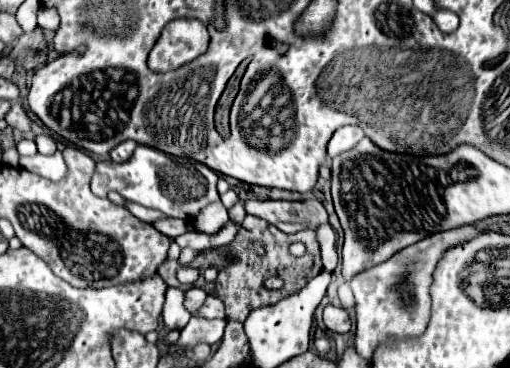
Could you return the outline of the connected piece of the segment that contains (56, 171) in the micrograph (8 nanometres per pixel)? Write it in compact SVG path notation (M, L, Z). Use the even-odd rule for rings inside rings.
M55 151L53 155L33 155L33 157L19 157L19 165L35 175L47 177L51 181L59 181L63 179L67 167L63 167L63 157L61 151Z

